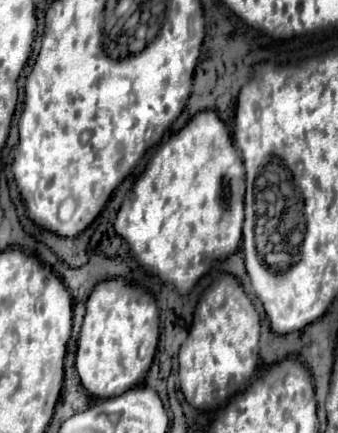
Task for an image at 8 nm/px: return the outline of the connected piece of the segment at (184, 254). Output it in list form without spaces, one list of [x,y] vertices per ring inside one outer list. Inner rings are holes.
[[[201,111],[155,151],[145,171],[135,181],[129,197],[123,201],[115,219],[115,231],[129,243],[129,249],[135,253],[145,271],[157,275],[165,283],[171,283],[181,295],[185,295],[195,287],[201,275],[209,271],[215,259],[229,257],[233,251],[237,251],[243,223],[243,195],[243,161],[239,151],[233,147],[229,129],[217,117],[217,113]]]

